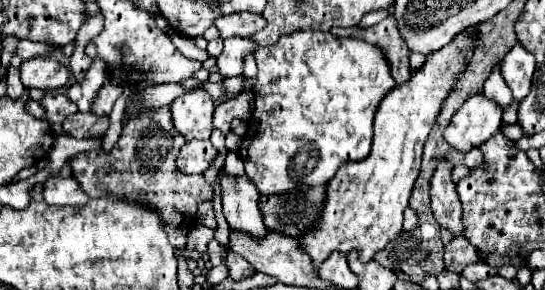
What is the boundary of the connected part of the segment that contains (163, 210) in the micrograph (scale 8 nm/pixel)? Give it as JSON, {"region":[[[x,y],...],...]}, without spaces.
{"region":[[[167,106],[129,118],[123,124],[119,142],[109,154],[105,154],[103,150],[81,152],[69,160],[69,166],[73,178],[89,194],[89,198],[109,196],[113,200],[133,200],[145,204],[161,216],[165,230],[171,232],[169,242],[175,248],[185,248],[187,232],[197,218],[197,208],[201,202],[213,198],[213,188],[205,182],[203,176],[189,176],[177,170],[175,158],[183,144],[185,140],[173,128],[171,112]]]}

